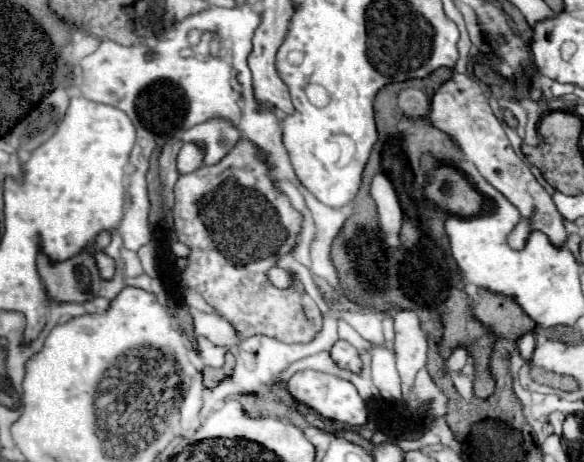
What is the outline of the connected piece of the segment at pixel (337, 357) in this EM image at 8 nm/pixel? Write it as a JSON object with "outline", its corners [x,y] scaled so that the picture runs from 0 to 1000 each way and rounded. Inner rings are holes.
{"outline":[[[577,736],[570,749],[567,749],[567,775],[570,784],[580,792],[580,797],[594,797],[601,805],[618,805],[622,797],[622,784],[615,775],[615,762],[591,736]]]}

